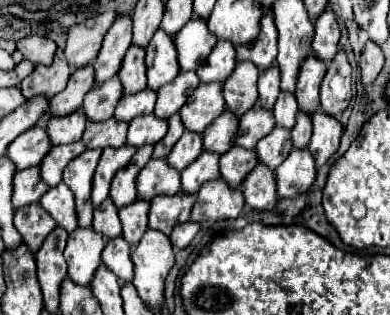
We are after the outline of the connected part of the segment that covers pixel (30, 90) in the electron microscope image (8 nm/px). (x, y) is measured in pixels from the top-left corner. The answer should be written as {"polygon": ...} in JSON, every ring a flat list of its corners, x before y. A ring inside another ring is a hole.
{"polygon":[[58,53,52,61,52,65,36,65,32,75,28,75,28,79,22,81,20,89,26,95,26,99,44,93,48,97,54,97,56,93,60,93,66,83,70,79,70,67,66,63,66,59]]}

